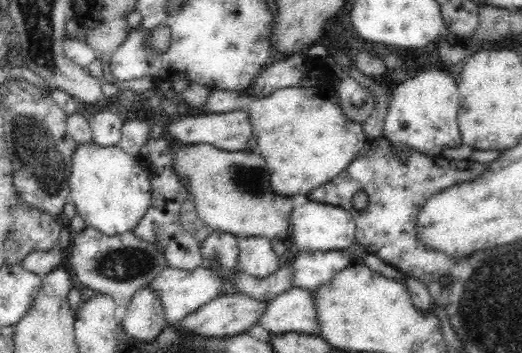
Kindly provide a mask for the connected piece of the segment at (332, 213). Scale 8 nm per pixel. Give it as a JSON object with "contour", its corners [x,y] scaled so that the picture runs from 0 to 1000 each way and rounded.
{"contour":[[[596,564],[582,581],[561,589],[556,643],[565,700],[579,714],[665,708],[682,683],[682,629],[670,598]]]}

